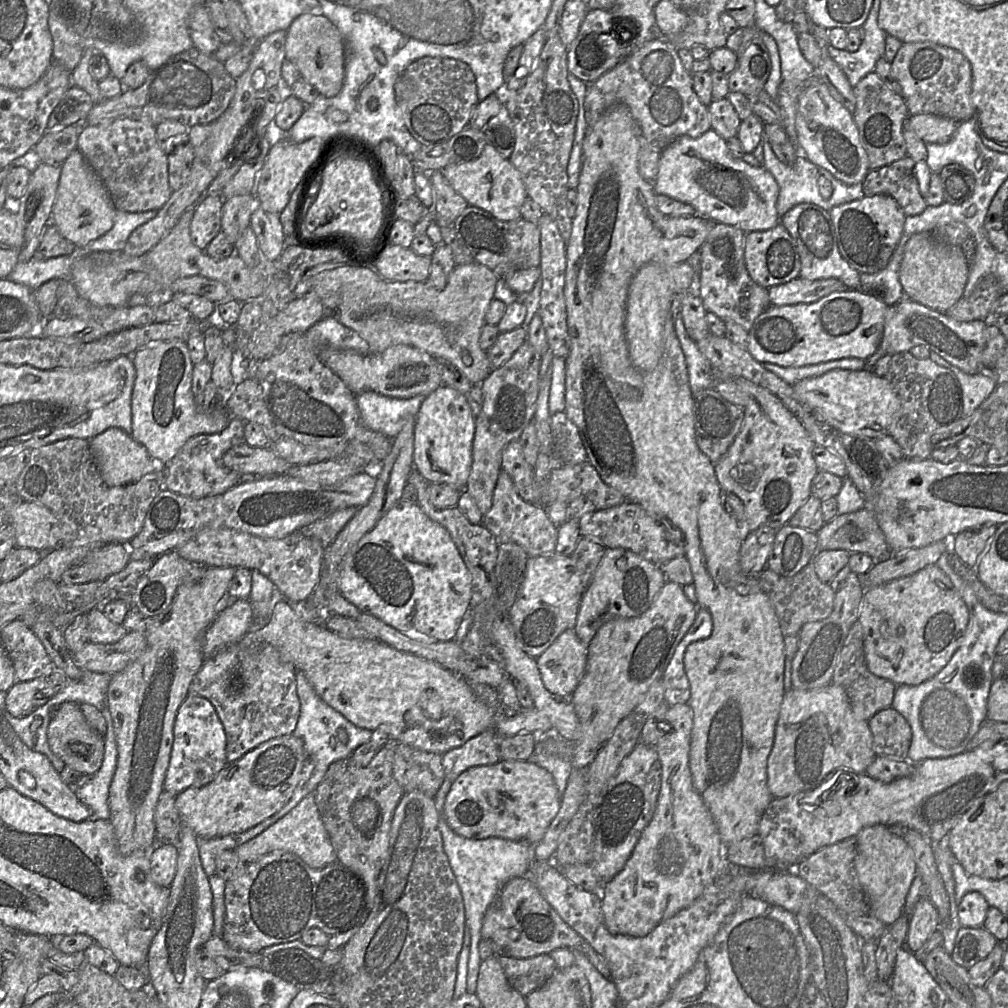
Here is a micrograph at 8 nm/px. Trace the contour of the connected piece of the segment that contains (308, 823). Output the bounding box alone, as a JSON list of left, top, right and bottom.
[234,792,337,869]

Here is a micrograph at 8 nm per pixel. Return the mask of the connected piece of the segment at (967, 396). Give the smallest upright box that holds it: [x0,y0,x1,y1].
[929,351,997,417]

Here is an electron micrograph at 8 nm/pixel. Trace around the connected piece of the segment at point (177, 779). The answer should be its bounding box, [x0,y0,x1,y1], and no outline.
[164,694,227,796]

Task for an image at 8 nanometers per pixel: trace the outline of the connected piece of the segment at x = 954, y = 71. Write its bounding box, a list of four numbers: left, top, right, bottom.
[891,42,972,121]

